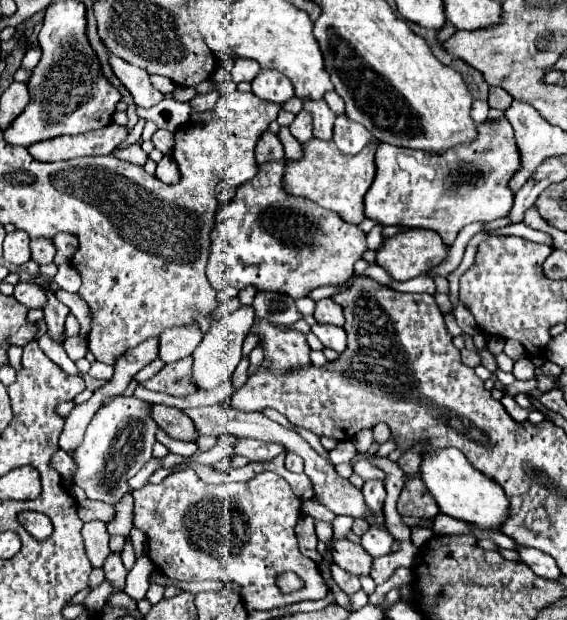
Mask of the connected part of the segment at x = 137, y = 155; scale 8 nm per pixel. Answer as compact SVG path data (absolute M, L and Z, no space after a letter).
M137 143L137 145L131 145L131 147L127 147L127 149L117 149L113 155L119 157L119 159L123 159L123 161L127 161L127 163L141 165L141 167L143 167L145 161L147 161L147 153L141 149L139 143Z

